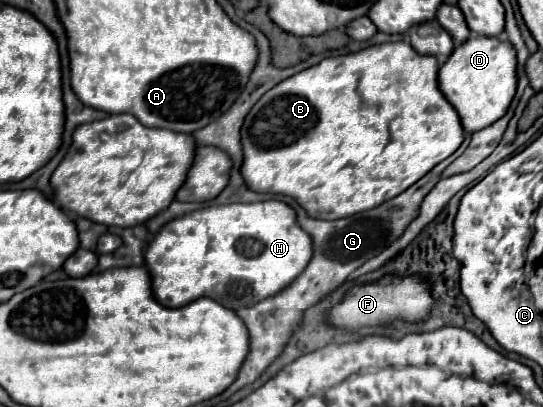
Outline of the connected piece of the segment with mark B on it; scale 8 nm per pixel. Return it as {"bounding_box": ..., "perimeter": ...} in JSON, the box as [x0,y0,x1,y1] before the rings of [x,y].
{"bounding_box":[240,42,464,220],"perimeter":[[[388,42],[388,44],[376,44],[370,48],[364,48],[364,50],[354,52],[354,54],[324,58],[320,64],[310,66],[308,70],[302,70],[300,74],[294,74],[294,76],[286,78],[284,82],[276,84],[272,90],[268,90],[268,94],[264,94],[252,106],[252,110],[244,118],[240,136],[242,136],[240,142],[242,142],[242,152],[244,152],[240,174],[250,190],[262,192],[262,194],[270,192],[270,194],[290,196],[306,210],[308,216],[320,218],[320,220],[338,220],[338,218],[354,216],[358,212],[376,208],[382,202],[404,192],[408,186],[412,186],[416,180],[420,180],[424,174],[428,174],[438,162],[448,158],[462,144],[464,130],[462,130],[458,112],[452,108],[452,104],[438,90],[438,62],[436,62],[436,58],[416,54],[416,50],[412,50],[412,46],[406,42]]]}

